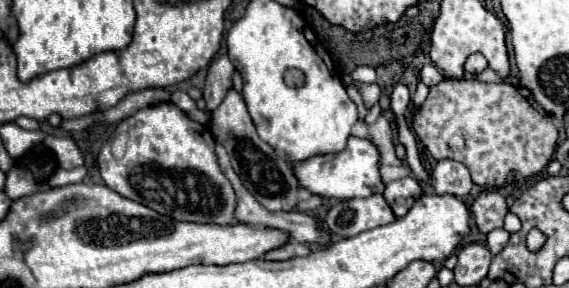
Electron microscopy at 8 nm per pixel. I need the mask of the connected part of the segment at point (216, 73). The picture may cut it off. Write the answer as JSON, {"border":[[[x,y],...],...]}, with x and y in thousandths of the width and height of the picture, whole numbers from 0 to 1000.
{"border":[[[381,191],[364,247],[360,267],[360,302],[357,302],[357,344],[364,351],[364,385],[378,378],[385,365],[385,351],[392,351],[399,309],[409,302],[406,288],[406,260],[409,260],[413,233],[406,226],[399,191]]]}

